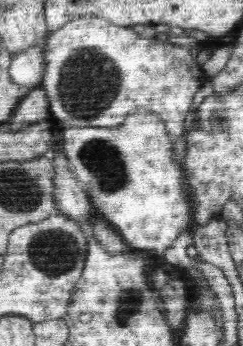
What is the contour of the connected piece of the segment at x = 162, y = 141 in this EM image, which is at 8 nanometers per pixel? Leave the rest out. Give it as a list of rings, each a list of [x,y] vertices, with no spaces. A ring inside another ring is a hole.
[[[138,108],[114,128],[66,127],[62,146],[71,172],[88,192],[93,208],[102,212],[131,250],[162,256],[182,230],[192,228],[194,214],[184,186],[184,168],[174,156],[174,142],[161,115]]]

